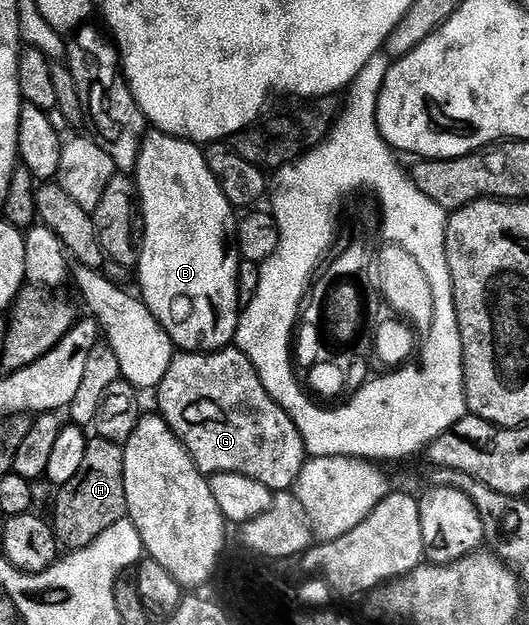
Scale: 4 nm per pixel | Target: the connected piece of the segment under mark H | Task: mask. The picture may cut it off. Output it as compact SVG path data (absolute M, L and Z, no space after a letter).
M87 439L84 462L72 482L61 485L52 500L52 523L59 545L70 552L92 546L108 526L127 519L128 498L124 490L123 445L111 440Z

